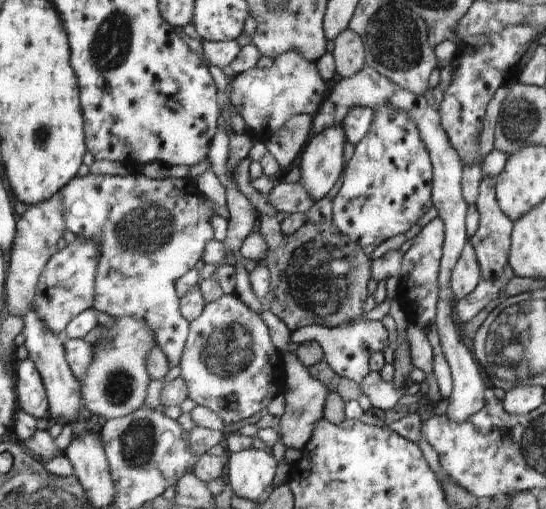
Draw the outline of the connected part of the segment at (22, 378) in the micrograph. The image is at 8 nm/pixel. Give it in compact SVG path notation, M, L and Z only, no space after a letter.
M31 358L19 362L17 365L17 390L21 409L39 420L50 418L51 401L48 388L44 383L44 376Z

